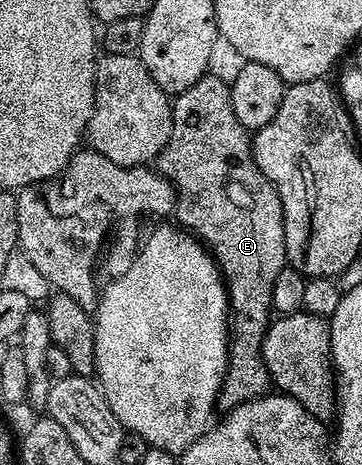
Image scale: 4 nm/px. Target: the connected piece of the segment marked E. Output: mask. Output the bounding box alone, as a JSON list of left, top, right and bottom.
[156,73,288,409]

